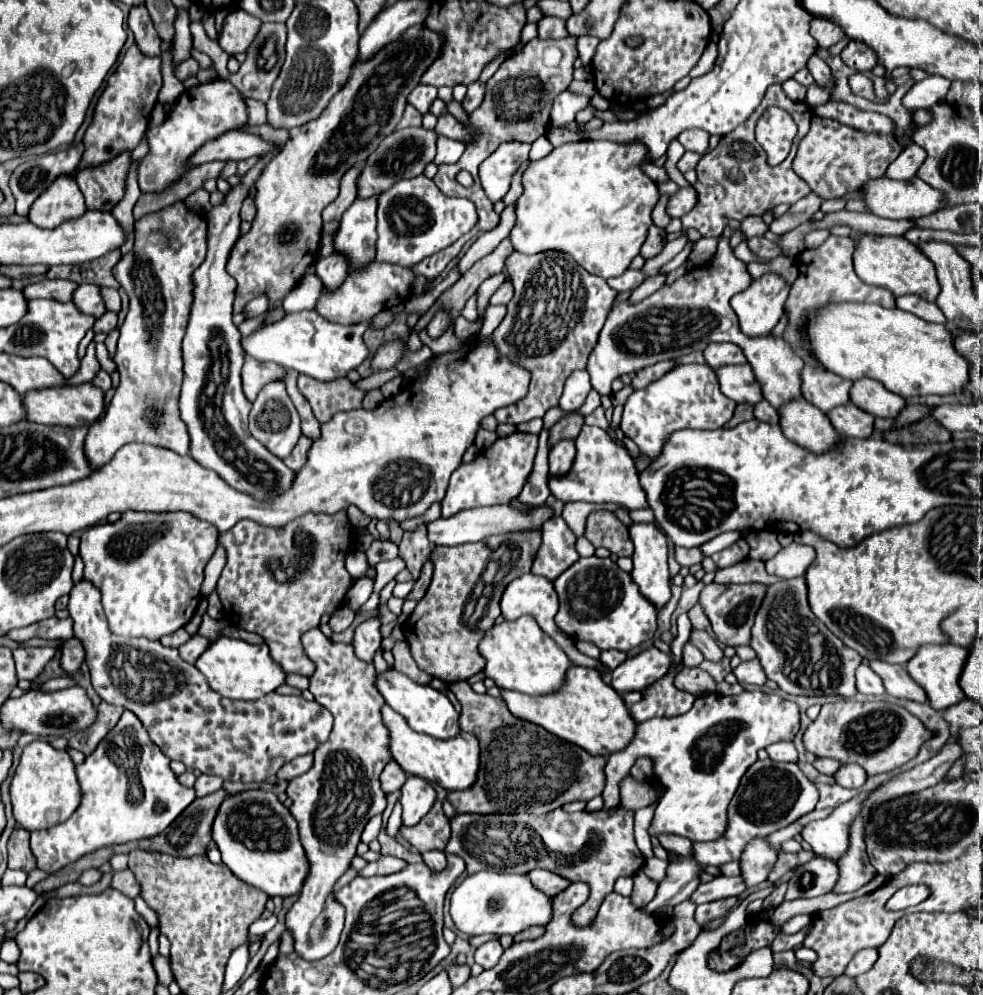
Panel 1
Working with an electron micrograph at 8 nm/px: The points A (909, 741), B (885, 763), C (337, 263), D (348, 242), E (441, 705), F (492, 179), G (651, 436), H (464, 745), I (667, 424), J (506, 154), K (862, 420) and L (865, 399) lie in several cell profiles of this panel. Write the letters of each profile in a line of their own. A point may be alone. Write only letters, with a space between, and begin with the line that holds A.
A B
C
D
E
F J
G I
H
K
L

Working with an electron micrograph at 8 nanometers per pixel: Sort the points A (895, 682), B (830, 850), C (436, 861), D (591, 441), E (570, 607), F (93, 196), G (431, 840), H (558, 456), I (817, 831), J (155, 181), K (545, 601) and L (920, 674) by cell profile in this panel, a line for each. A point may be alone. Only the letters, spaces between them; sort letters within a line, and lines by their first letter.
A
B I
C
D
E
F
G
H
J
K
L

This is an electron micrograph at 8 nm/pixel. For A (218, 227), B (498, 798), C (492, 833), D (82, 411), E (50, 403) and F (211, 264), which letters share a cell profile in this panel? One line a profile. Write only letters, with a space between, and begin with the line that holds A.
A F
B
C
D E

